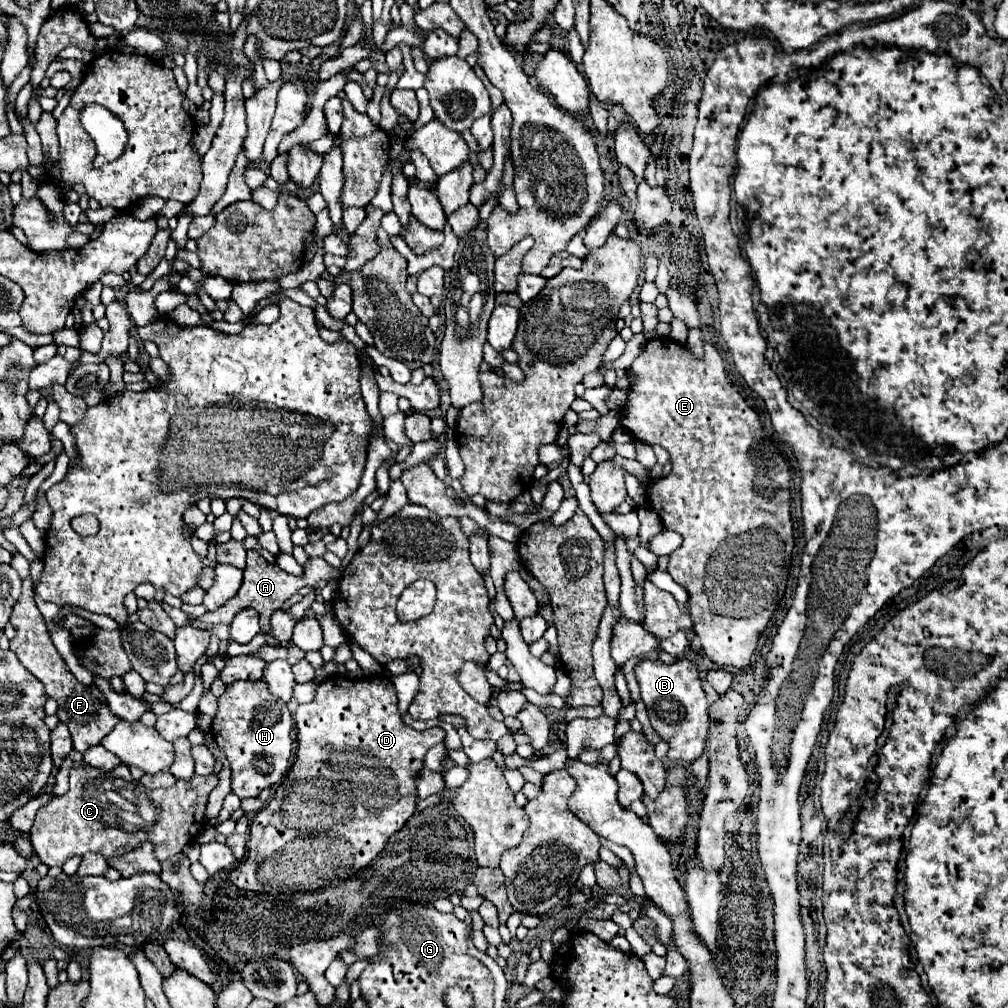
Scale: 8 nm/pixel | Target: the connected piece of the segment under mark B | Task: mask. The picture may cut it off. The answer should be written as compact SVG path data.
M660 659L642 661L636 665L636 679L640 683L642 701L646 703L654 731L670 743L668 759L692 763L704 751L704 741L710 725L708 701L696 665L688 659L678 659L672 665L666 665Z

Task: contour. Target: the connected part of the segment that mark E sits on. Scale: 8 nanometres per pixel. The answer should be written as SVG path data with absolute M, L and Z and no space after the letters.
M658 337L658 339L650 339L646 343L644 353L634 359L632 367L628 369L628 379L632 383L632 395L628 397L626 409L622 411L620 417L620 425L624 429L628 429L638 441L648 443L648 445L660 445L670 453L670 463L672 463L672 471L662 477L656 479L650 489L648 489L648 497L650 497L650 505L652 509L662 517L664 527L670 531L676 531L682 535L684 543L680 549L676 549L674 553L670 553L670 565L668 565L668 573L672 575L672 579L676 583L680 583L688 593L690 593L690 615L694 621L694 631L702 643L702 649L706 653L708 659L712 659L714 663L722 665L722 667L730 667L730 669L744 669L750 665L752 653L758 645L758 639L762 635L762 631L766 629L778 601L784 595L786 589L786 579L788 579L788 567L790 567L790 557L792 557L792 549L794 549L794 535L792 535L792 517L790 517L790 471L788 465L784 463L782 457L778 457L778 449L768 443L768 437L758 421L758 415L754 413L754 409L748 407L746 400L740 397L740 393L732 385L722 365L722 357L720 353L706 343L706 353L704 359L696 359L684 345L674 343L672 339L666 337Z

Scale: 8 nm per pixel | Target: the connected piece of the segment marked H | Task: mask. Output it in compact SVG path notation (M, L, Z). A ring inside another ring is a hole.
M236 681L236 683L228 685L224 695L218 697L218 715L214 717L212 729L222 731L222 739L218 739L216 745L226 755L226 759L230 763L232 793L236 793L240 799L258 797L264 787L276 785L284 777L284 773L288 771L290 759L294 757L294 751L296 751L294 719L286 707L286 703L268 693L264 681ZM242 713L248 713L248 717L242 719Z

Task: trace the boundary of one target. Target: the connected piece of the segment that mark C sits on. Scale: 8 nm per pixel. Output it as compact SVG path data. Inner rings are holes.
M76 761L70 769L70 791L54 797L36 813L30 831L34 853L42 863L54 867L64 865L64 861L74 855L86 853L102 853L104 859L116 859L150 841L156 859L162 863L180 853L184 845L192 843L202 831L208 795L216 785L218 775L194 775L190 781L176 781L176 785L168 789L150 791L130 775L126 765L102 771L84 761ZM144 811L156 813L152 823L146 823Z

